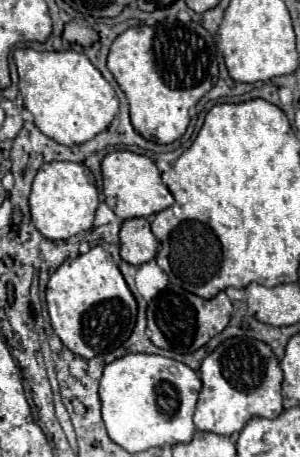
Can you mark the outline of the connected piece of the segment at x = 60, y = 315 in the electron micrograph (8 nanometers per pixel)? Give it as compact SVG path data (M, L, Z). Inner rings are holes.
M92 247L86 255L64 261L56 269L46 287L46 305L54 333L72 353L84 359L118 349L136 323L136 299L112 255L102 247Z

